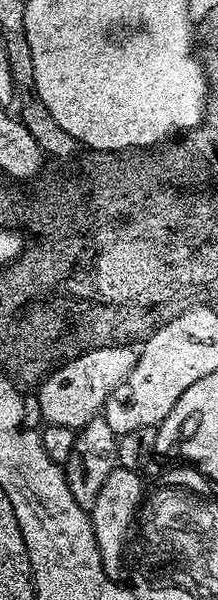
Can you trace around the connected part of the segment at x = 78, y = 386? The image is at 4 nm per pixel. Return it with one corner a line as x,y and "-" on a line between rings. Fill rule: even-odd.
109,346
89,350
63,363
41,381
40,388
37,387
43,421
47,425
81,429
103,411
112,392
125,385
136,358
137,351
133,347

